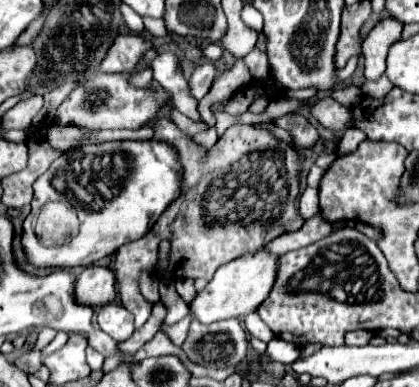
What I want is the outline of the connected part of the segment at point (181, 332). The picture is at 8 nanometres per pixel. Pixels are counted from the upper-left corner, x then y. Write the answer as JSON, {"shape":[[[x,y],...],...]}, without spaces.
{"shape":[[[188,314],[182,320],[171,326],[165,326],[165,324],[163,324],[161,330],[171,338],[171,342],[173,342],[175,346],[181,346],[188,336],[191,321],[192,316]]]}

